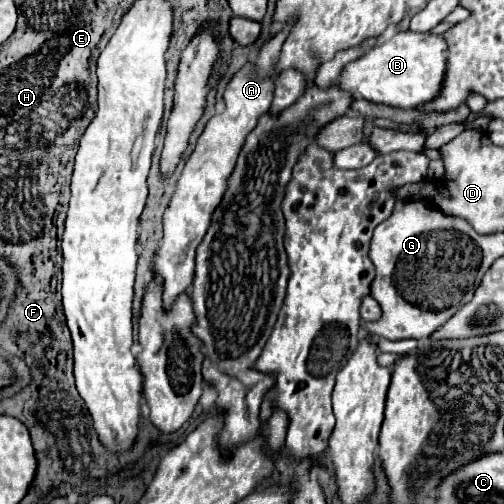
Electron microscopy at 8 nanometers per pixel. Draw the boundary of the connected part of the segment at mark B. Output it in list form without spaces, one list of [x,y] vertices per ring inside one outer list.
[[[398,32],[388,42],[374,46],[362,58],[346,64],[338,76],[338,84],[354,98],[364,98],[374,104],[394,108],[418,108],[440,92],[446,54],[448,46],[444,44],[442,36],[428,32]]]

